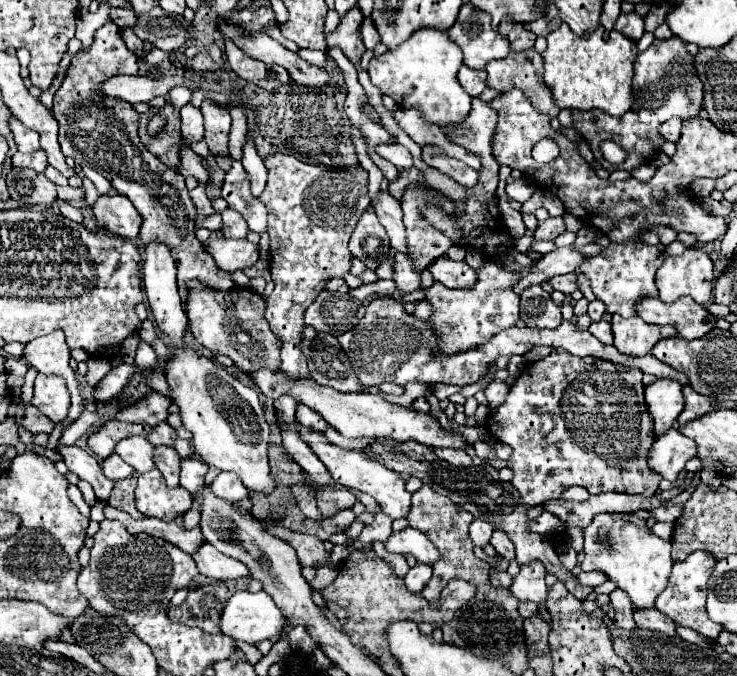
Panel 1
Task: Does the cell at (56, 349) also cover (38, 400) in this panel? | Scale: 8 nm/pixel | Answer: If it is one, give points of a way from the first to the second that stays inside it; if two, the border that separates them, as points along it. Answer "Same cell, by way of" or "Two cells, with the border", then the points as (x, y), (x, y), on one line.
Two cells, with the border (39, 373), (44, 375), (62, 376), (65, 379), (67, 388), (70, 392), (70, 408), (67, 417), (60, 423)

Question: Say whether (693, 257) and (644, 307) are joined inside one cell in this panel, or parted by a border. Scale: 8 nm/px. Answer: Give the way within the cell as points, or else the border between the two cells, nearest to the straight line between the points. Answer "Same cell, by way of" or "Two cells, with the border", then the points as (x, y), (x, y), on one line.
Two cells, with the border (658, 297), (665, 304), (672, 304), (681, 296), (691, 296), (697, 304), (705, 306)

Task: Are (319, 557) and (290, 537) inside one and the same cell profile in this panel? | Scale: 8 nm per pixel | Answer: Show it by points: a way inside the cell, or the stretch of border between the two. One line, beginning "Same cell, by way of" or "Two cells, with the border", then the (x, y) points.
Same cell, by way of (307, 545)

